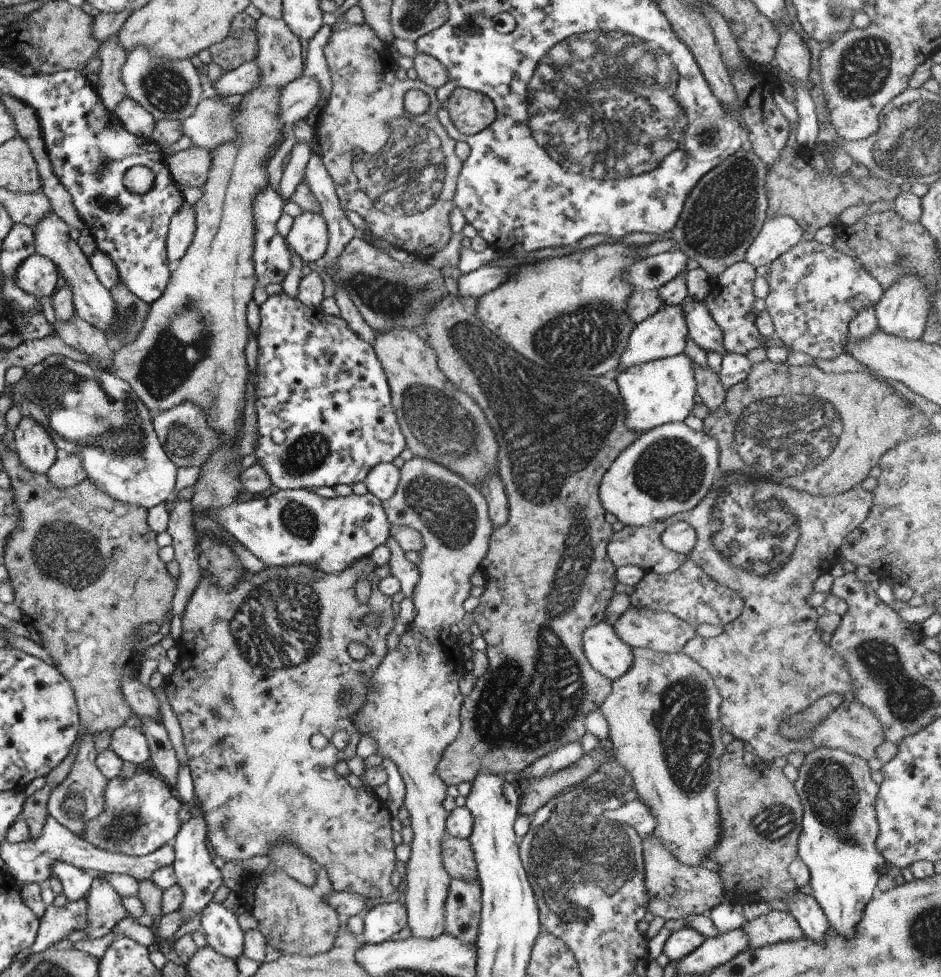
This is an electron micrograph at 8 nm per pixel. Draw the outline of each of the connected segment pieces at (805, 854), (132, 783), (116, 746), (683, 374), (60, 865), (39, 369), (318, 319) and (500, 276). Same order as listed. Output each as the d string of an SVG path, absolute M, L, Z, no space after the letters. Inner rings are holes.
M823 746L809 750L805 754L798 768L797 779L793 782L802 806L801 832L796 842L796 850L801 862L809 870L807 884L811 888L811 896L823 910L829 924L829 932L847 940L855 934L855 924L859 922L863 908L872 897L878 878L887 867L885 860L879 856L875 848L878 824L874 802L878 785L870 775L867 761L843 750Z
M150 769L133 774L130 778L115 776L107 780L103 790L103 810L97 818L85 824L83 832L77 834L85 842L99 850L140 857L163 845L173 842L180 822L177 813L180 803L172 795L164 781Z
M121 725L111 731L109 746L119 758L131 764L148 765L149 751L143 734L138 728Z
M683 352L631 366L614 375L619 396L625 408L625 425L633 432L642 433L653 427L672 422L683 422L693 407L696 384L693 363Z
M53 862L51 875L57 876L65 898L69 902L77 902L86 896L92 878L85 872L67 862Z
M51 355L31 368L24 369L19 381L7 386L5 390L11 392L11 405L19 408L21 416L29 416L42 426L47 436L53 440L58 453L79 456L87 480L113 500L147 510L161 502L167 503L172 498L177 468L165 456L157 440L149 420L148 408L125 381L109 372L91 370L85 363Z
M284 292L268 296L267 299L258 306L259 328L257 328L257 384L255 384L255 414L257 417L257 441L255 450L252 450L255 456L256 464L259 464L265 474L269 477L270 484L277 486L279 489L309 489L319 488L319 486L329 486L333 488L337 484L355 484L362 482L367 476L367 472L379 464L379 462L391 462L395 456L406 448L404 436L401 434L397 417L395 416L390 401L390 390L383 374L383 369L379 364L379 360L373 352L373 347L367 342L363 342L351 329L347 323L341 318L330 316L322 312L319 306L305 306L299 299L291 298ZM273 430L281 430L283 432L283 442L273 442L271 440L271 432Z
M481 265L477 270L459 274L456 280L457 298L479 298L483 294L497 288L503 280L507 280L509 269L499 266Z

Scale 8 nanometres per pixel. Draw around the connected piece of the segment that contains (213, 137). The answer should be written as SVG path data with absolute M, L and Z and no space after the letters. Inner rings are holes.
M222 96L201 99L191 116L180 122L181 134L191 140L193 147L209 152L219 144L231 142L235 138L231 114L233 108L223 102Z

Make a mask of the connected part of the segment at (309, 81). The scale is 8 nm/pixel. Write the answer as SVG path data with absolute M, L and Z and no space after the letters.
M300 76L279 90L279 122L292 125L305 119L322 95L321 86L313 76Z

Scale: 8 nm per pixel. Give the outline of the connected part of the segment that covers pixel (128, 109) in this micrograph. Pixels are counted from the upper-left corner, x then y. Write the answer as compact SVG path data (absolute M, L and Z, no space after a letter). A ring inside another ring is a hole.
M129 97L123 98L115 106L115 110L112 110L112 114L127 132L139 138L147 139L151 132L153 132L153 126L155 126L153 116L142 106L139 106L138 102L135 102Z

